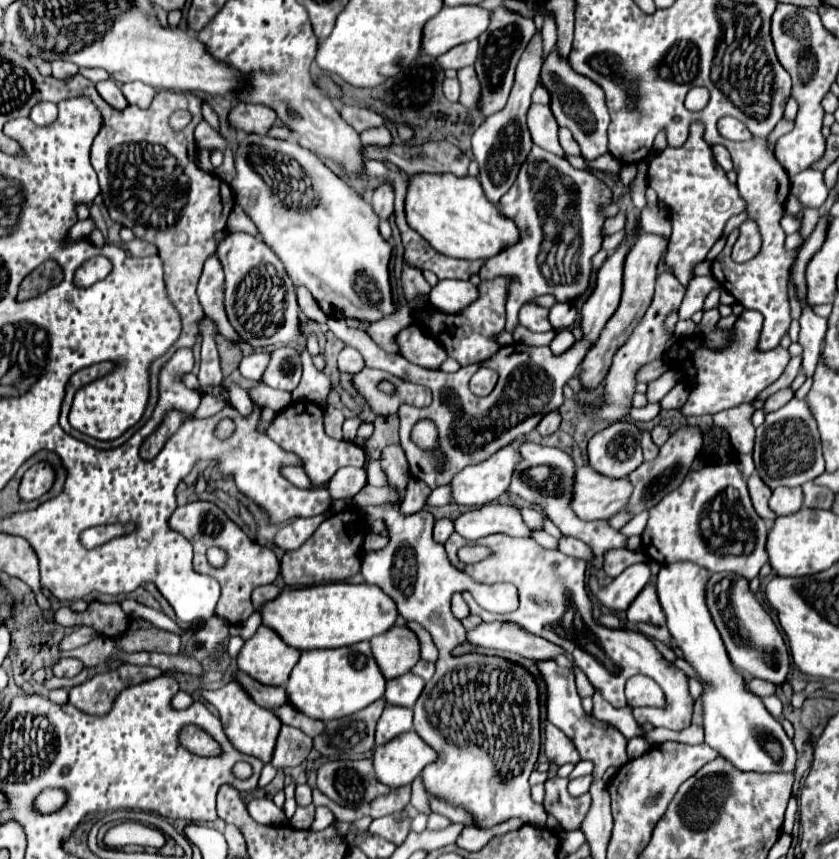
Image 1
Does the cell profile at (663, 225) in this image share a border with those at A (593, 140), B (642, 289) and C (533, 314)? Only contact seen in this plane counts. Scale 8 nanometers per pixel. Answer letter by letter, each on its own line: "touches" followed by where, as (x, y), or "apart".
A: apart
B: touches (654, 234)
C: apart

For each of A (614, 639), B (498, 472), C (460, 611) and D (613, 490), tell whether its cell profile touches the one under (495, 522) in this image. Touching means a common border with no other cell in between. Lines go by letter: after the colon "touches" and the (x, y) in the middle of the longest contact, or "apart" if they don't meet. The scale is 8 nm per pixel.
A: touches (505, 534)
B: touches (485, 504)
C: apart
D: apart

